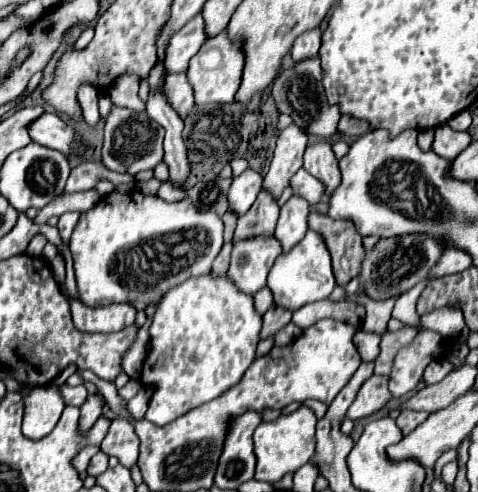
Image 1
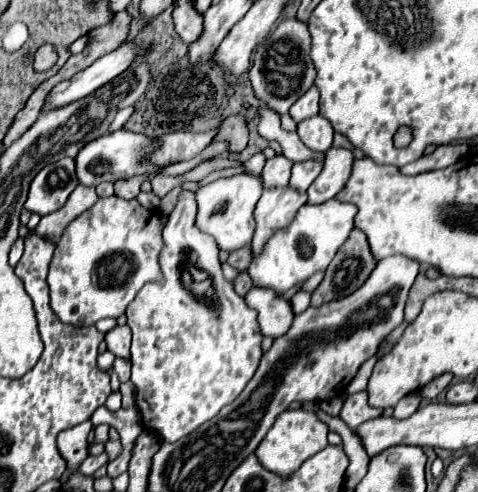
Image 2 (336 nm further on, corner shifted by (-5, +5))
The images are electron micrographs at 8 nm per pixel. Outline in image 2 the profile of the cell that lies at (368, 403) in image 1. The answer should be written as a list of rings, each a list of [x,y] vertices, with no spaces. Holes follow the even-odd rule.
[[[363,390],[363,392],[351,394],[351,396],[345,400],[339,416],[341,416],[341,420],[347,422],[349,428],[357,428],[357,426],[361,426],[363,422],[367,422],[367,420],[371,420],[371,418],[377,418],[377,416],[381,416],[381,414],[383,414],[383,408],[373,408],[373,406],[369,406],[369,402],[367,402],[367,392]]]

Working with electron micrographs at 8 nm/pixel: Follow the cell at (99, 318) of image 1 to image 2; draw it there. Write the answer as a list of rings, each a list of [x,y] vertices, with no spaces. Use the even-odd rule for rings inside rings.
[[[115,326],[111,332],[105,334],[105,342],[109,352],[121,358],[129,358],[129,346],[131,346],[131,328],[125,326]]]

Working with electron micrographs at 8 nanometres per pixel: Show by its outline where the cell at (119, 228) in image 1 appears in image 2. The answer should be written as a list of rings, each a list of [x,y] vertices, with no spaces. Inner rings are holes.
[[[99,198],[65,228],[55,248],[47,276],[55,314],[77,326],[93,326],[101,318],[121,316],[143,284],[159,280],[161,234],[161,214],[141,206],[135,198]]]

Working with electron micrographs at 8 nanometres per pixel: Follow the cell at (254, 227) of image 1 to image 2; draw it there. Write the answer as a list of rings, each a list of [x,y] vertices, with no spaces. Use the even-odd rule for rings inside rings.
[[[273,156],[265,162],[265,168],[261,172],[261,182],[265,188],[287,188],[291,178],[291,166],[293,162],[285,156]]]

